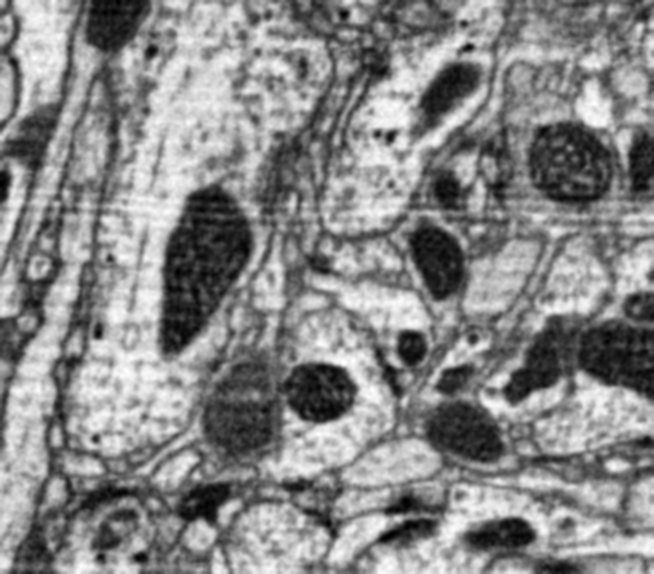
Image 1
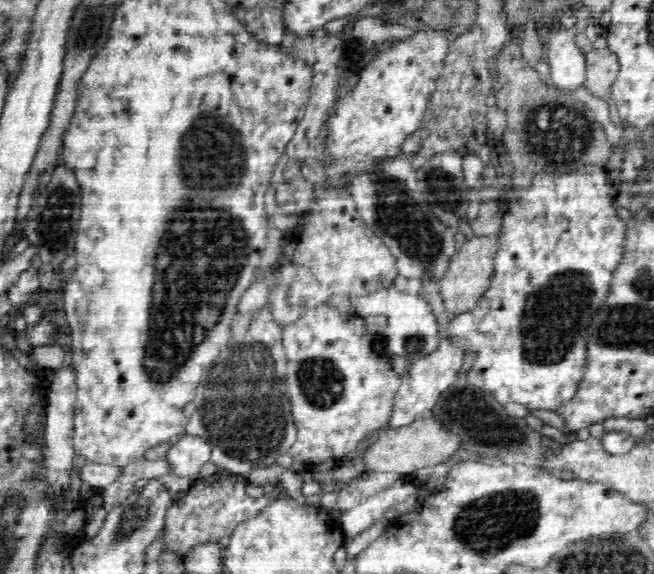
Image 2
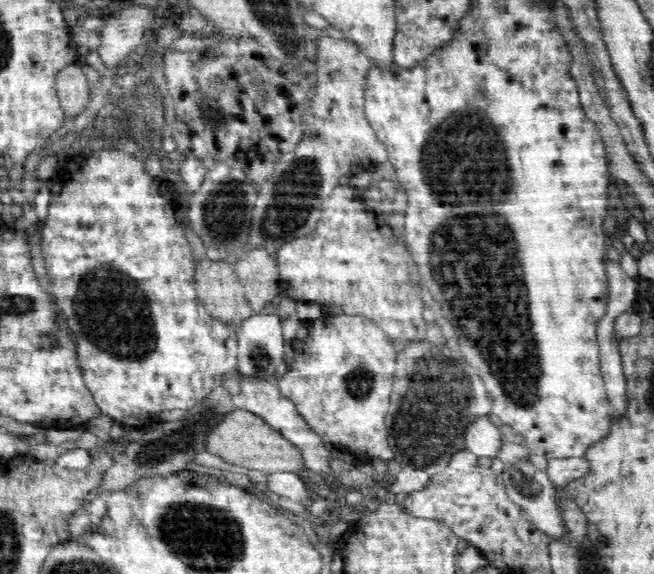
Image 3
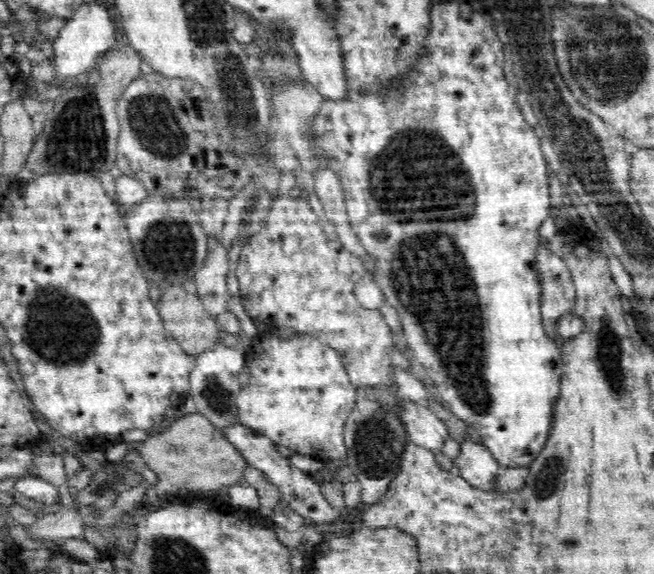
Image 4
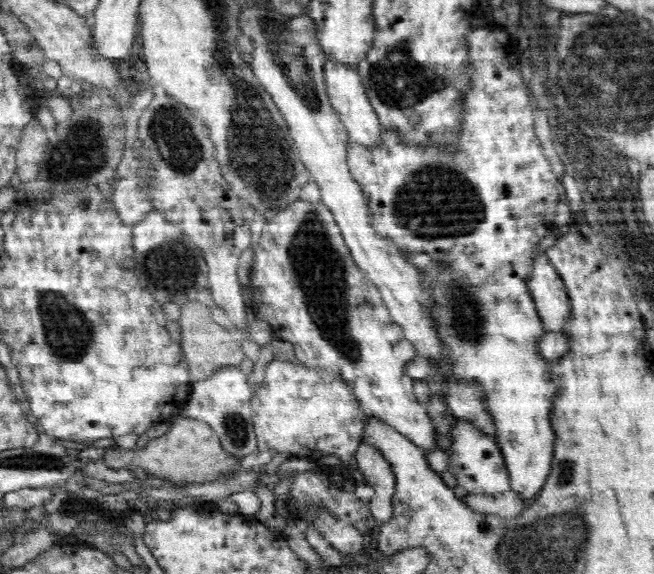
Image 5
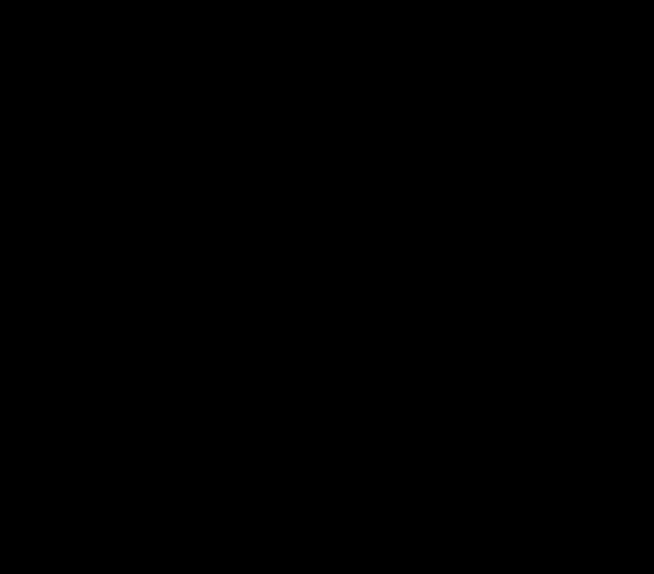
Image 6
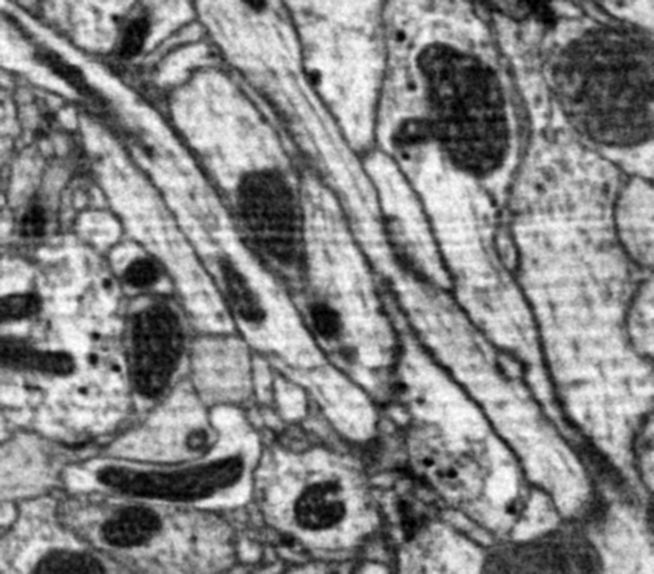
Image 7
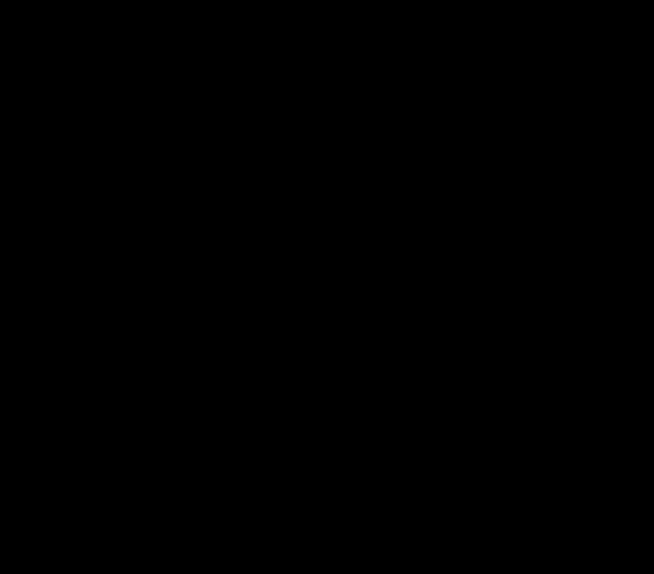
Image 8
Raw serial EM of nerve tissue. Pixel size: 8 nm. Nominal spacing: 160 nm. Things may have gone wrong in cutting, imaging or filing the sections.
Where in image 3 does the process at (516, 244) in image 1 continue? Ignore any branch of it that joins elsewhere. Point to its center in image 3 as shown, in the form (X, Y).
(220, 291)

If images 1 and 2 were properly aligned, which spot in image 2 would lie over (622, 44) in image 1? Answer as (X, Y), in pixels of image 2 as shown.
(596, 14)

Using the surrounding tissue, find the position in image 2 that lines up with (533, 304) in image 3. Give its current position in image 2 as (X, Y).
(147, 315)

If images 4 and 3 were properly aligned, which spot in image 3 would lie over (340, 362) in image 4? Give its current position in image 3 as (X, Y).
(383, 355)

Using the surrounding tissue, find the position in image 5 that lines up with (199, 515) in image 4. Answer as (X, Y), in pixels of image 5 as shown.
(207, 521)

